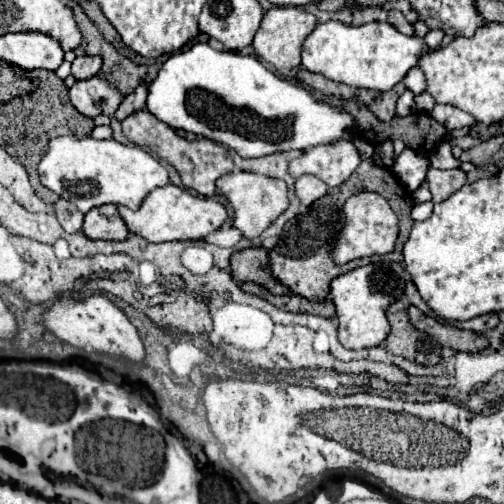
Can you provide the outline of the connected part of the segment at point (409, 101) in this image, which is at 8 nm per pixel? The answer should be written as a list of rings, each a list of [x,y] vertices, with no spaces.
[[[406,90],[396,104],[396,116],[408,116],[414,110],[414,94],[410,90]]]

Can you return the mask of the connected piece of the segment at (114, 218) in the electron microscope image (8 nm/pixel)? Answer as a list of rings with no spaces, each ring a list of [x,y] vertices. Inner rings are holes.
[[[104,204],[98,208],[92,208],[84,218],[84,236],[90,240],[124,240],[128,236],[128,228],[124,220],[118,214],[118,208],[114,204]]]

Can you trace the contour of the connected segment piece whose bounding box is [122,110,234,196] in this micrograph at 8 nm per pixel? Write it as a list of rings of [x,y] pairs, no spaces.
[[[138,110],[130,118],[122,120],[122,132],[130,142],[148,148],[158,158],[172,164],[178,170],[178,174],[182,178],[182,184],[186,188],[196,190],[202,196],[214,196],[214,192],[216,192],[214,182],[224,174],[230,174],[233,170],[232,158],[222,144],[212,142],[208,138],[198,138],[194,142],[188,142],[188,140],[180,138],[168,124],[164,124],[162,120],[158,120],[154,114],[146,112],[146,110]]]

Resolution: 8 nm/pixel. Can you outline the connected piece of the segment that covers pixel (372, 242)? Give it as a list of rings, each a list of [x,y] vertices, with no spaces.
[[[358,192],[346,200],[342,210],[346,216],[346,224],[340,230],[340,236],[332,250],[332,260],[336,264],[346,264],[354,258],[364,258],[374,254],[388,254],[394,250],[398,238],[398,218],[388,206],[384,196],[376,192]]]

